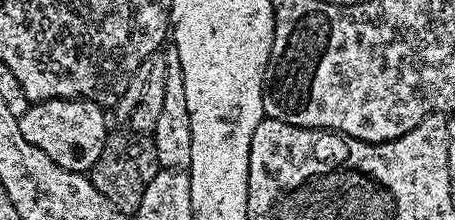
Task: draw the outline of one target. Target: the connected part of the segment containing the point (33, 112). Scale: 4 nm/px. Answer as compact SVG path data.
M53 98L47 102L31 104L20 115L18 123L24 140L28 140L28 144L40 148L40 152L44 152L44 156L51 158L57 166L77 174L86 174L96 164L96 160L100 160L100 152L104 148L108 137L106 118L108 122L107 111L96 105L95 102L89 102L86 98Z

